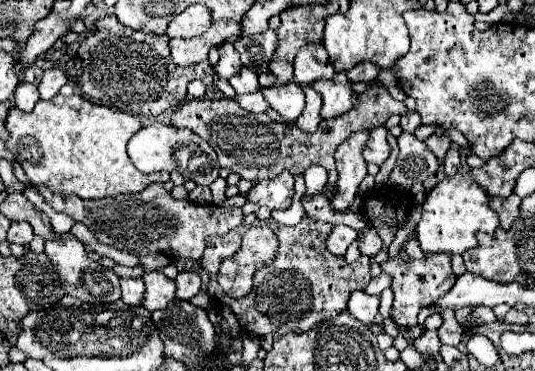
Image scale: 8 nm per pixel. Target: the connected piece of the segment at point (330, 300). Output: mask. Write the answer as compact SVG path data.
M305 217L295 227L277 227L277 223L271 219L267 221L267 225L279 237L277 257L257 269L251 293L241 299L225 299L245 333L257 337L273 335L273 339L285 335L287 329L293 333L305 333L317 323L345 311L349 295L369 285L369 257L361 257L359 261L349 265L343 257L327 251L325 241L333 229L329 223L319 223Z

